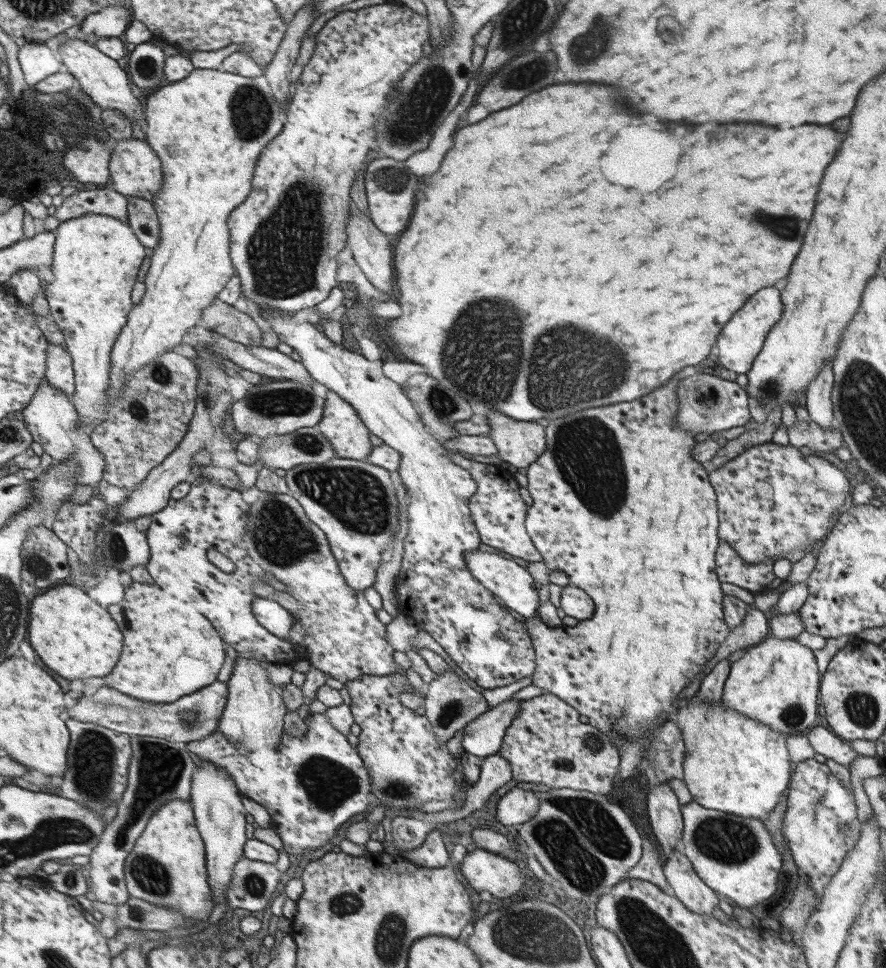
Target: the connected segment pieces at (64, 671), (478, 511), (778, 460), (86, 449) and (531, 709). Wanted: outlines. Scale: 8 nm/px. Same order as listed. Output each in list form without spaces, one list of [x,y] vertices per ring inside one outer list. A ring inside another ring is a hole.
[[[79,583],[58,585],[38,595],[32,610],[30,638],[44,662],[70,680],[104,678],[114,672],[124,652],[124,632],[116,618]]]
[[[450,453],[450,456],[452,462],[469,470],[477,481],[477,492],[469,501],[469,509],[472,511],[478,530],[481,530],[482,542],[510,554],[511,557],[523,558],[530,562],[542,561],[541,553],[532,544],[532,536],[526,534],[525,518],[528,506],[520,498],[520,490],[518,490],[520,486],[514,480],[512,473],[507,469],[500,470],[498,465],[484,464],[468,459],[460,453]]]
[[[773,441],[747,448],[742,454],[728,457],[727,461],[724,462],[721,467],[718,467],[714,472],[709,474],[709,481],[716,488],[717,506],[721,517],[720,535],[722,540],[728,542],[730,546],[734,547],[737,553],[741,555],[746,562],[754,564],[764,562],[770,558],[780,560],[781,558],[788,557],[789,553],[793,553],[794,550],[798,548],[805,552],[806,548],[810,548],[810,546],[815,546],[816,548],[818,544],[822,543],[824,538],[828,537],[828,532],[833,530],[836,518],[839,517],[838,512],[840,512],[840,508],[842,508],[844,504],[847,504],[846,498],[850,496],[850,484],[848,484],[848,480],[844,478],[844,472],[838,470],[834,464],[826,462],[824,457],[819,457],[817,455],[806,456],[795,446],[778,445]]]
[[[46,380],[41,385],[41,389],[37,392],[37,397],[32,401],[32,404],[24,410],[23,416],[25,417],[25,422],[28,424],[28,429],[32,431],[37,442],[44,447],[45,452],[54,458],[54,462],[78,461],[81,464],[79,479],[82,485],[87,484],[96,487],[97,484],[100,484],[104,480],[104,476],[106,476],[106,472],[104,472],[106,470],[105,454],[94,446],[89,430],[82,426],[81,414],[74,404],[73,398],[66,394],[64,390],[60,390],[52,382]]]
[[[552,693],[521,701],[521,712],[506,729],[504,744],[498,754],[508,760],[513,778],[520,782],[545,784],[551,789],[586,790],[594,794],[610,794],[612,778],[618,772],[618,768],[610,766],[618,766],[621,762],[609,735],[582,720],[575,707]]]

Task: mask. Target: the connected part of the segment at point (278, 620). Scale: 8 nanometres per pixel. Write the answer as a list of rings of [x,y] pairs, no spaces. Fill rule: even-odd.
[[[257,597],[254,603],[254,610],[257,618],[261,619],[261,624],[280,638],[292,638],[292,628],[294,615],[288,608],[284,608],[280,602],[275,599]]]

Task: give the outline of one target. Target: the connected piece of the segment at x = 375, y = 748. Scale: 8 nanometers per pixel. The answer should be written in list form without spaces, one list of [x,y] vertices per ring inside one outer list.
[[[393,674],[393,676],[369,676],[358,678],[346,686],[351,696],[351,713],[356,724],[360,725],[358,751],[370,774],[373,775],[374,796],[381,803],[396,808],[396,810],[408,810],[415,808],[424,813],[440,812],[462,807],[460,801],[456,801],[460,789],[467,792],[473,782],[466,780],[463,766],[456,759],[452,759],[447,748],[441,747],[433,726],[427,716],[418,716],[412,709],[402,706],[400,694],[404,694],[404,688],[409,684],[405,674]]]

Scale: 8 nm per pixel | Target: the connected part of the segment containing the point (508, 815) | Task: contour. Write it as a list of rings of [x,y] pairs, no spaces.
[[[514,787],[498,800],[496,818],[504,826],[521,826],[536,817],[539,808],[537,792]]]

